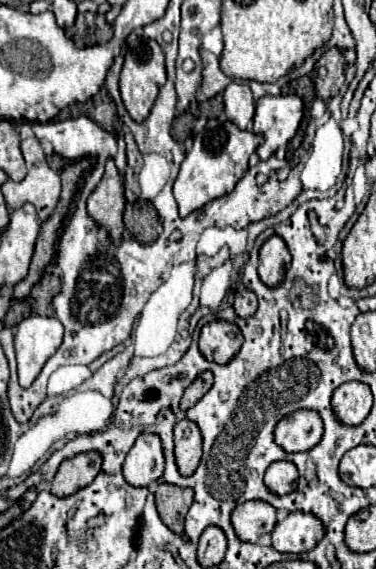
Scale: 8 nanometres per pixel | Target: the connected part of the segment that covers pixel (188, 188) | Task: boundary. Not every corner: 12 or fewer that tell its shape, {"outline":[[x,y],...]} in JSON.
{"outline":[[224,118],[194,136],[180,216],[232,192],[262,136]]}

